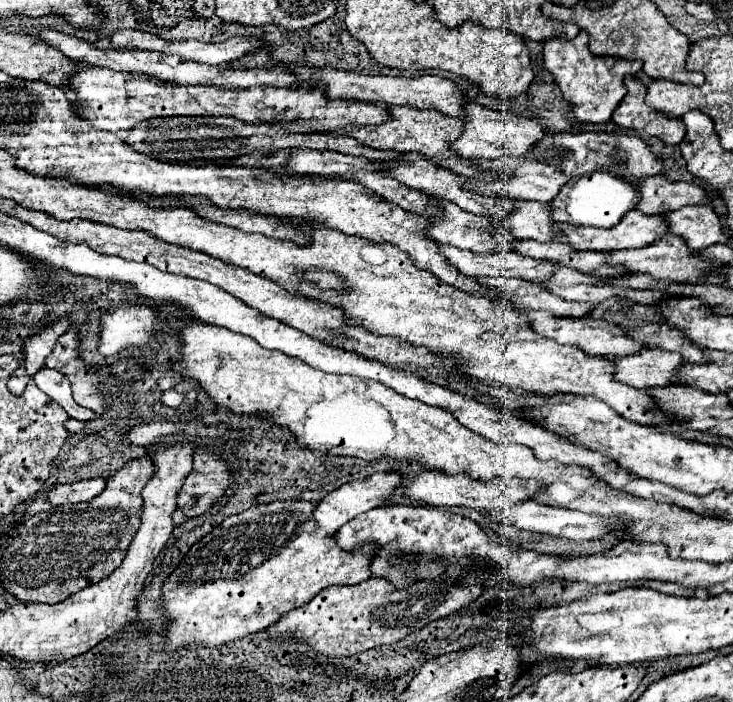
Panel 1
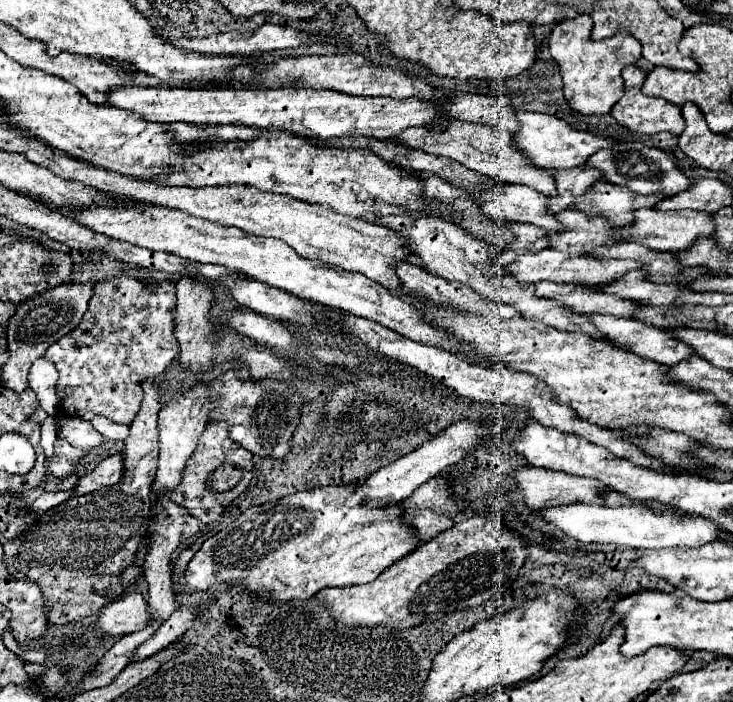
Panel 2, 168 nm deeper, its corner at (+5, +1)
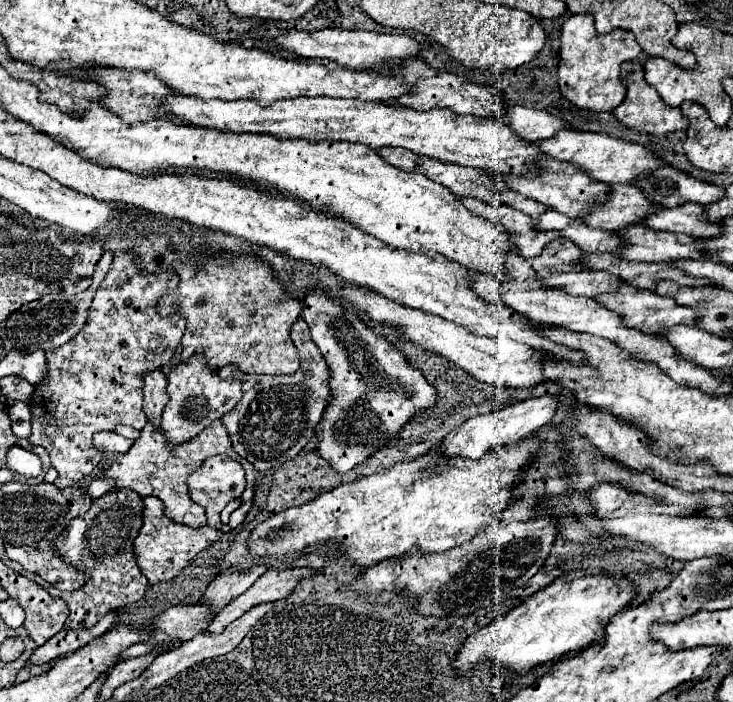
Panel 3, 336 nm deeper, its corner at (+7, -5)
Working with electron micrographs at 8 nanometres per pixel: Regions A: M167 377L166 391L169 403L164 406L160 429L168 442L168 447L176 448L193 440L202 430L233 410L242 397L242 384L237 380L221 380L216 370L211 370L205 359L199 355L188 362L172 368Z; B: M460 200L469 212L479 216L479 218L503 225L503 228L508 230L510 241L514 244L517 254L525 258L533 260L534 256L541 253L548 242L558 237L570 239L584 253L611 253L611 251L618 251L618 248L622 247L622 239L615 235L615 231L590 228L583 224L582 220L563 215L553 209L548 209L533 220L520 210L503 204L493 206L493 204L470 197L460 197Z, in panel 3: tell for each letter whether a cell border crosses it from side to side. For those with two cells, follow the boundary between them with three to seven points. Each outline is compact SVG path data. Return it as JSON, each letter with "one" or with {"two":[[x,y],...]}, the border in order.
{"A":"one","B":{"two":[[533,220],[533,225],[537,229],[541,231],[555,231],[560,236]]}}

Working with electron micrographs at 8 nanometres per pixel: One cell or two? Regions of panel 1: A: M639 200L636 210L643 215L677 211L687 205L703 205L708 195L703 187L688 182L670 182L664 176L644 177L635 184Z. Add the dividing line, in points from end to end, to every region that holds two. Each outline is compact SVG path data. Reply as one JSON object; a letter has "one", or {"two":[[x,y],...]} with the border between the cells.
{"A":"one"}

